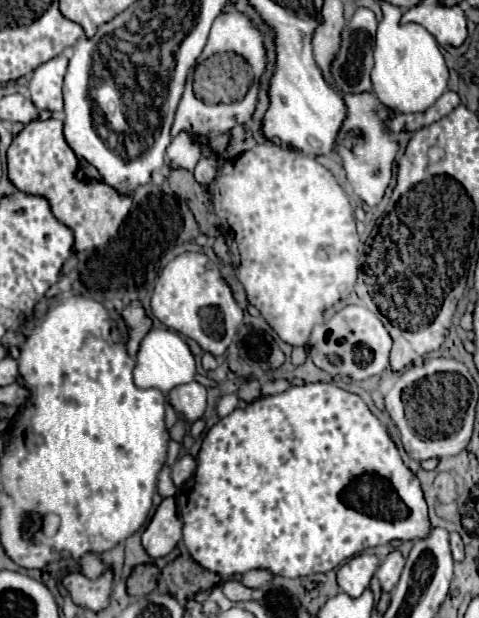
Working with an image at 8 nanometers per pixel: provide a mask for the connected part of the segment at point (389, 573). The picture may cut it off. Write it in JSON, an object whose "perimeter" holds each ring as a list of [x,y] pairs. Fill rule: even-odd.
{"perimeter":[[[392,552],[386,556],[386,560],[382,560],[376,576],[380,580],[380,586],[382,586],[382,592],[392,592],[394,586],[398,584],[398,578],[400,578],[400,572],[404,568],[404,558],[400,556],[400,552]]]}

